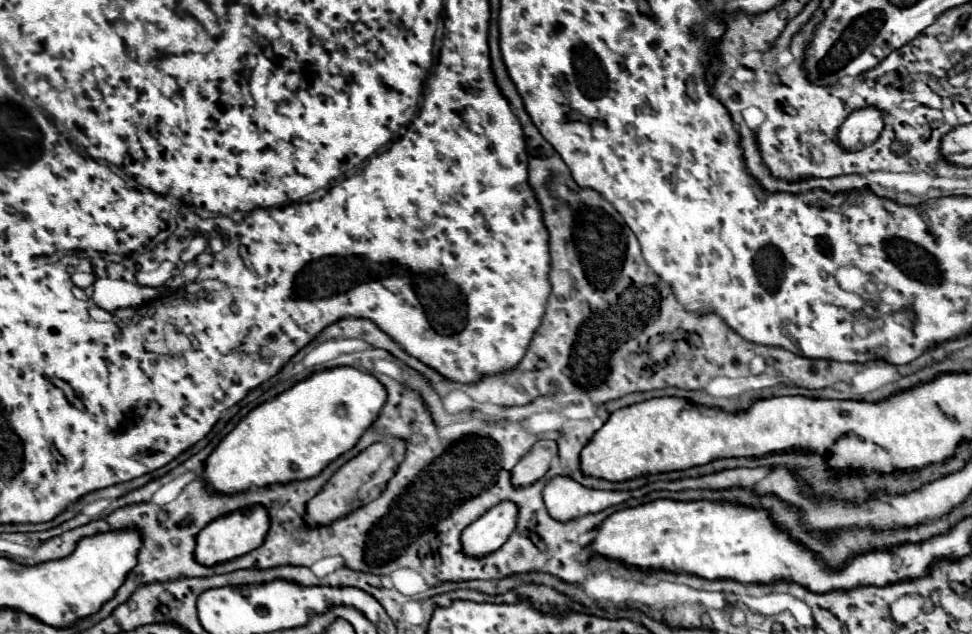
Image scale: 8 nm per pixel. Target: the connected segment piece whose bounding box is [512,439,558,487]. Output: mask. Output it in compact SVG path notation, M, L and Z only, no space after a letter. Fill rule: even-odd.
M540 439L512 469L512 485L514 487L528 487L542 479L550 467L552 457L558 453L554 441Z

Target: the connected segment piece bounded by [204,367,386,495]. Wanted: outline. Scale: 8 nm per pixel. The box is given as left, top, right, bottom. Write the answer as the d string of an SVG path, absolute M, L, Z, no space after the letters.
M336 367L314 373L252 409L206 459L204 483L212 493L236 495L250 487L312 479L356 445L360 435L378 417L384 401L384 387L366 371Z

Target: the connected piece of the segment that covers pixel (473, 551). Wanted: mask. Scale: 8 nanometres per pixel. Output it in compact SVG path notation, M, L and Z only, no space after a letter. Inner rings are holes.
M502 501L484 513L478 521L462 531L462 551L468 557L482 559L492 551L498 551L516 527L518 507L510 501Z

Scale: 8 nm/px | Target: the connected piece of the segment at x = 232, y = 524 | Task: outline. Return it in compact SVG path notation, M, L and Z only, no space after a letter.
M260 505L250 507L250 509L240 509L230 515L220 517L220 519L214 519L208 527L204 527L204 531L200 531L200 535L196 539L196 551L194 551L196 561L204 567L214 567L218 563L226 563L230 559L242 557L242 555L250 553L252 549L258 549L264 543L268 529L270 529L268 513Z

